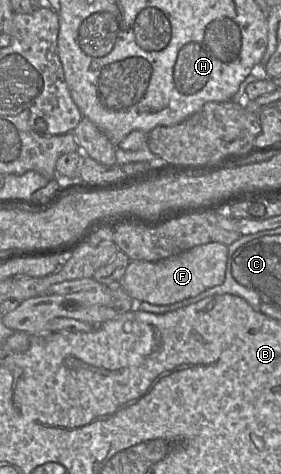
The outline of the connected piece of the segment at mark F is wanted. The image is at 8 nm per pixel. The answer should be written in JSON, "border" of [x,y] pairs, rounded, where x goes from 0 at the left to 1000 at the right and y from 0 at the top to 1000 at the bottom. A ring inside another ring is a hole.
{"border":[[[747,511],[559,553],[463,551],[427,601],[484,637],[601,643],[786,601],[801,591],[808,551],[811,519]]]}

